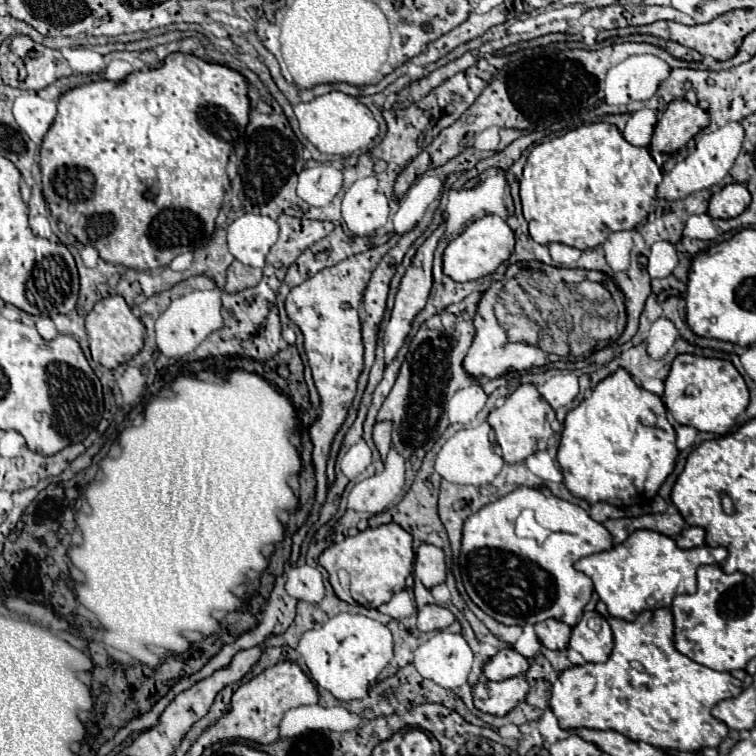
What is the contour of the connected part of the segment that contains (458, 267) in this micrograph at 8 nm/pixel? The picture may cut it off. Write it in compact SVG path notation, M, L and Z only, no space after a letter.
M488 214L480 220L474 220L464 228L462 234L458 234L444 250L444 274L450 276L454 282L468 282L478 280L488 274L492 274L502 262L506 262L514 248L514 232L502 218L496 214Z

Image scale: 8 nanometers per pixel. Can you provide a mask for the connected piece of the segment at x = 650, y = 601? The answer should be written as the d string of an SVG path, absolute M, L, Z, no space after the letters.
M638 530L622 544L608 552L580 558L574 568L592 578L594 590L608 606L608 614L622 620L636 620L646 610L670 608L674 596L696 592L696 570L706 564L721 564L728 556L724 547L700 546L698 550L682 550L672 538L654 534L652 530Z

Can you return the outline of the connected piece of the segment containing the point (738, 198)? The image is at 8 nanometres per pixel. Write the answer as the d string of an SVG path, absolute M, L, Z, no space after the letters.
M728 184L710 198L708 214L716 220L728 220L742 214L750 204L750 192L742 184Z

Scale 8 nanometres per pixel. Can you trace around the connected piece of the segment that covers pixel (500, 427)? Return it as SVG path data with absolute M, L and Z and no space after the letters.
M524 384L518 386L500 408L494 408L490 412L488 424L496 432L496 444L502 448L504 460L508 464L516 464L516 462L524 462L530 454L538 450L546 450L548 438L552 436L550 422L554 422L554 418L556 414L552 406L542 398L538 388L532 384Z

